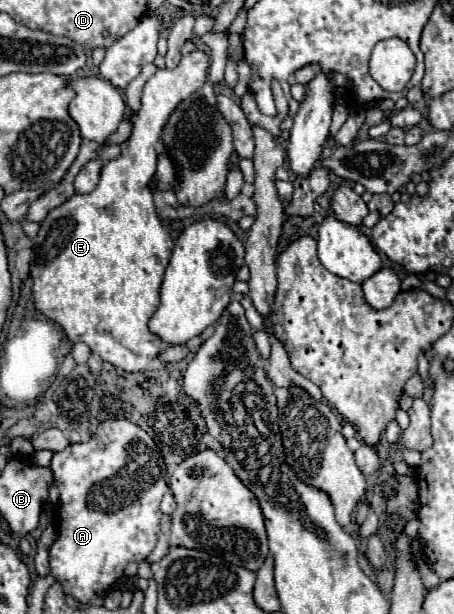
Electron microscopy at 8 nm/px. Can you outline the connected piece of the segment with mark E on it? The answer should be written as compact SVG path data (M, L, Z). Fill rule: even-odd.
M194 51L192 55L182 57L176 69L158 67L142 89L140 109L128 115L132 125L130 137L120 145L120 155L102 165L96 189L86 195L76 193L66 203L52 209L40 223L40 231L32 245L30 277L36 311L56 321L64 329L70 343L80 341L88 345L92 353L102 357L102 361L128 373L144 371L150 359L156 359L164 347L164 343L148 331L148 319L154 315L160 303L158 293L174 247L172 237L162 227L154 211L152 189L148 187L156 169L156 145L160 141L160 131L176 105L196 93L206 79L208 55L204 51Z

